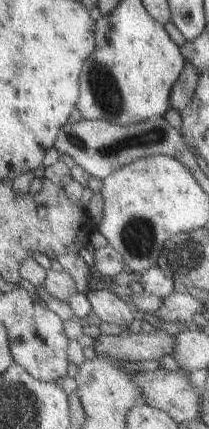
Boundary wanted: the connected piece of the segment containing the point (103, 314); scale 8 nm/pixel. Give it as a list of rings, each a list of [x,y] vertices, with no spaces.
[[[89,290],[86,296],[91,312],[100,322],[109,322],[127,328],[133,321],[133,309],[117,295],[107,290]]]

